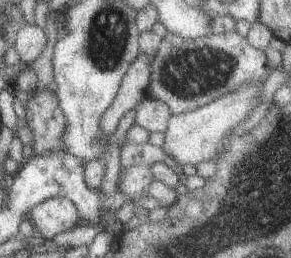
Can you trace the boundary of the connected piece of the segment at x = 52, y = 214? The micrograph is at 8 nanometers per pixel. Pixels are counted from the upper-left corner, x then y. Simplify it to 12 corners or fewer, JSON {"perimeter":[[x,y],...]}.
{"perimeter":[[55,196],[26,217],[43,239],[76,225],[70,200]]}

